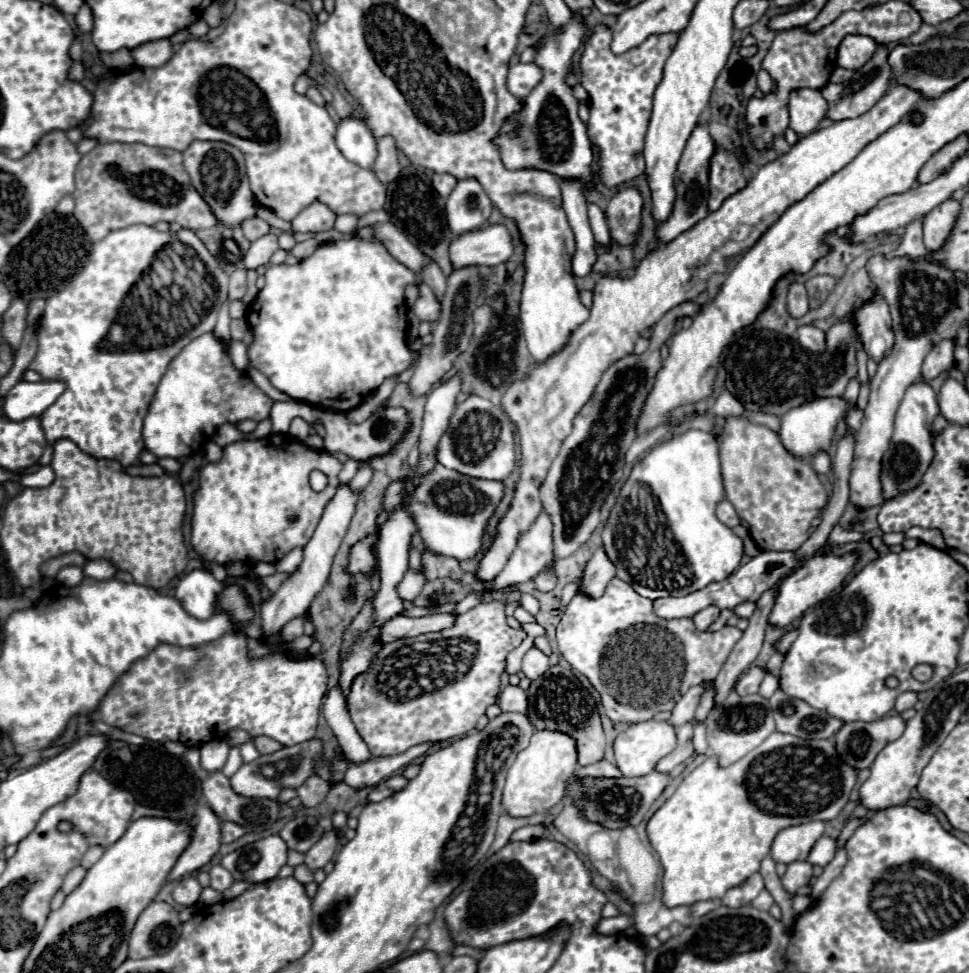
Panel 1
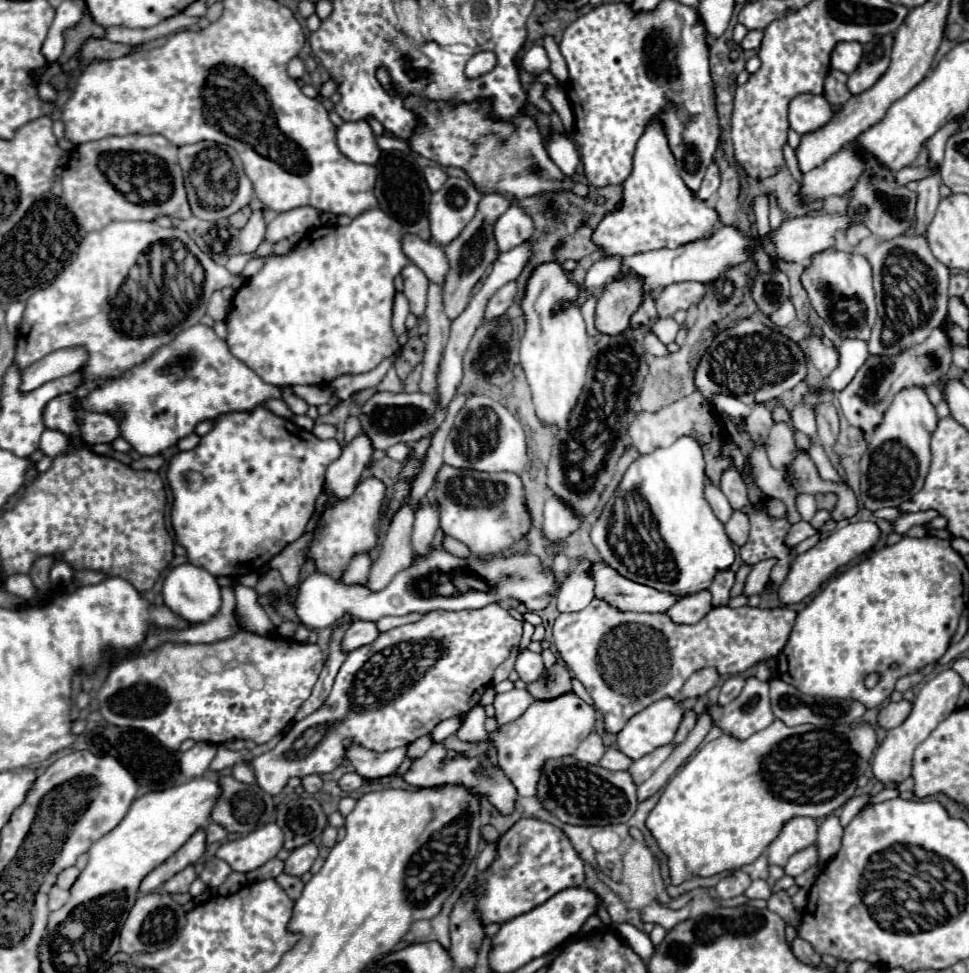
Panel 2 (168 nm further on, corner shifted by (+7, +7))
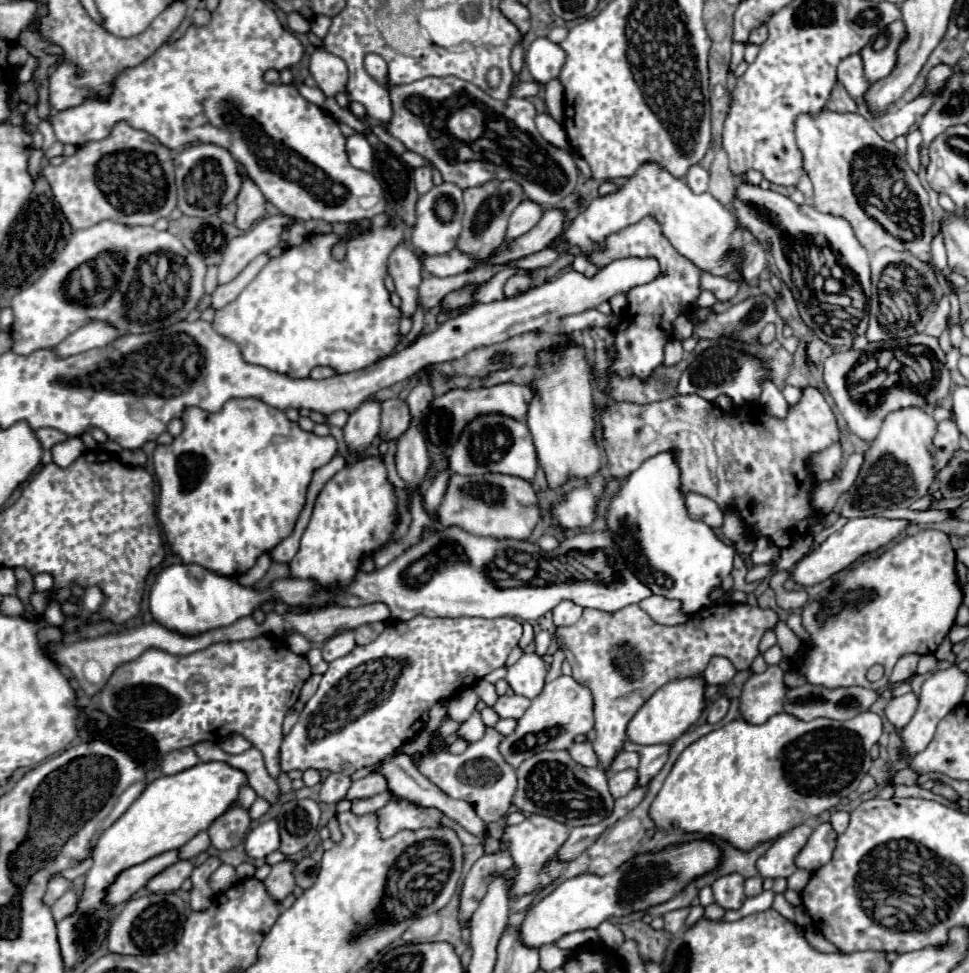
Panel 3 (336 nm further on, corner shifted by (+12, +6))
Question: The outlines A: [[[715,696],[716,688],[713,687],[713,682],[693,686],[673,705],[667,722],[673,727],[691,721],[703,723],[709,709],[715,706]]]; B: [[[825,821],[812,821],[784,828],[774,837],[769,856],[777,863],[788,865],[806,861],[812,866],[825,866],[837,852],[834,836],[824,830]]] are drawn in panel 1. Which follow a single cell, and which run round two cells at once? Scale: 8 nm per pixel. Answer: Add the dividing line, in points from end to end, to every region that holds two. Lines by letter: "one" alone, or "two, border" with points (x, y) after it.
A: two, border (703, 685), (694, 713), (694, 720)
B: two, border (827, 833), (809, 849), (805, 857), (806, 860)

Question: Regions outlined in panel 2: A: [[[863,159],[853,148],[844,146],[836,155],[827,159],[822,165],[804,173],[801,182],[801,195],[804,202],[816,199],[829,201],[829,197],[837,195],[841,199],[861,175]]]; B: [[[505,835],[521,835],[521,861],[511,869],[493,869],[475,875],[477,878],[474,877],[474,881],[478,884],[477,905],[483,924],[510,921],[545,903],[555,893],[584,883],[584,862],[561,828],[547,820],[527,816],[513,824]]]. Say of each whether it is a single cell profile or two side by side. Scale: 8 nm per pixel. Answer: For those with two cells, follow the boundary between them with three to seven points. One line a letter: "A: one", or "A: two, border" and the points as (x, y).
A: one
B: one

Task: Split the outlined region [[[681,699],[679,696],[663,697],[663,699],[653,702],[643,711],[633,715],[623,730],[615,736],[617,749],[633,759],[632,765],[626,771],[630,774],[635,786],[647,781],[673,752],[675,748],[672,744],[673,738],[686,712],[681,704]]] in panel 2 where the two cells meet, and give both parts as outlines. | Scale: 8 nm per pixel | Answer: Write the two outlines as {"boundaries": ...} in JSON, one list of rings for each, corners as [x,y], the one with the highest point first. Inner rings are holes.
{"boundaries":[[[[679,696],[663,697],[659,701],[648,705],[643,711],[633,715],[623,730],[615,736],[615,745],[622,753],[628,755],[631,759],[641,759],[651,753],[654,749],[662,747],[662,745],[672,744],[679,724],[684,719],[686,709],[683,708]]],[[[673,744],[662,745],[662,747],[654,749],[651,753],[641,757],[641,759],[633,760],[632,765],[626,771],[633,779],[634,785],[639,786],[647,781],[657,768],[663,764],[663,761],[671,755],[674,748]]]]}

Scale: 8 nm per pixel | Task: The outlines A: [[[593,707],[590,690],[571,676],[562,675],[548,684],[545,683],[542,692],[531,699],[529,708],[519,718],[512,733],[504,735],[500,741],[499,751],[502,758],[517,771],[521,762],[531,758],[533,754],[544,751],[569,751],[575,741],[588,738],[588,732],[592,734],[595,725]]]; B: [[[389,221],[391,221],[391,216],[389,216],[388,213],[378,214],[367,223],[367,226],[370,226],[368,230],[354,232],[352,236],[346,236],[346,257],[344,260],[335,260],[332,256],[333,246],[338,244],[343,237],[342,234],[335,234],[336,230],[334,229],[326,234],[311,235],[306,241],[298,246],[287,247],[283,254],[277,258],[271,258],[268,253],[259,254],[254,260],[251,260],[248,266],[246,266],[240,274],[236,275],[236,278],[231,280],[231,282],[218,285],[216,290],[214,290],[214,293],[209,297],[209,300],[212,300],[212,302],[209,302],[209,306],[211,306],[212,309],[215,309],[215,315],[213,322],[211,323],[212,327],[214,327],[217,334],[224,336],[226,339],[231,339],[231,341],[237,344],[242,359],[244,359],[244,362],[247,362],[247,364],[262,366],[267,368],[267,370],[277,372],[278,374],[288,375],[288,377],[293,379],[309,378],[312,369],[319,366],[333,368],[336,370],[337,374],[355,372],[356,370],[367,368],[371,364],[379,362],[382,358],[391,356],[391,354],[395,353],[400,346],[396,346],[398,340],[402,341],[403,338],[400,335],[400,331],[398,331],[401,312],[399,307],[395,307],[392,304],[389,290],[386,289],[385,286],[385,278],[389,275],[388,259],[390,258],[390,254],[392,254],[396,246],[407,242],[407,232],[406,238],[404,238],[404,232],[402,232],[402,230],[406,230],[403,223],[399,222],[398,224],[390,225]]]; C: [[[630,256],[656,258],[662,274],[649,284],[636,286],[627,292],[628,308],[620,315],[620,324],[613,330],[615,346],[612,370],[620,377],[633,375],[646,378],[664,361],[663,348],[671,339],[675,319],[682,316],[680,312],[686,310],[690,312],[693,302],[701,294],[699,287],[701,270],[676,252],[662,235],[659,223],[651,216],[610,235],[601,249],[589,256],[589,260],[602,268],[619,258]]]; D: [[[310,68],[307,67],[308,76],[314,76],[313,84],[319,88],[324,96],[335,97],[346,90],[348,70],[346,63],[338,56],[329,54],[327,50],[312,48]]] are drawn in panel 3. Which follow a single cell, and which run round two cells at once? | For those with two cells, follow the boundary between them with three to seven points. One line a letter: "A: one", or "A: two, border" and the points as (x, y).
A: one
B: two, border (271, 259), (235, 298), (221, 308), (215, 309)
C: one
D: one

